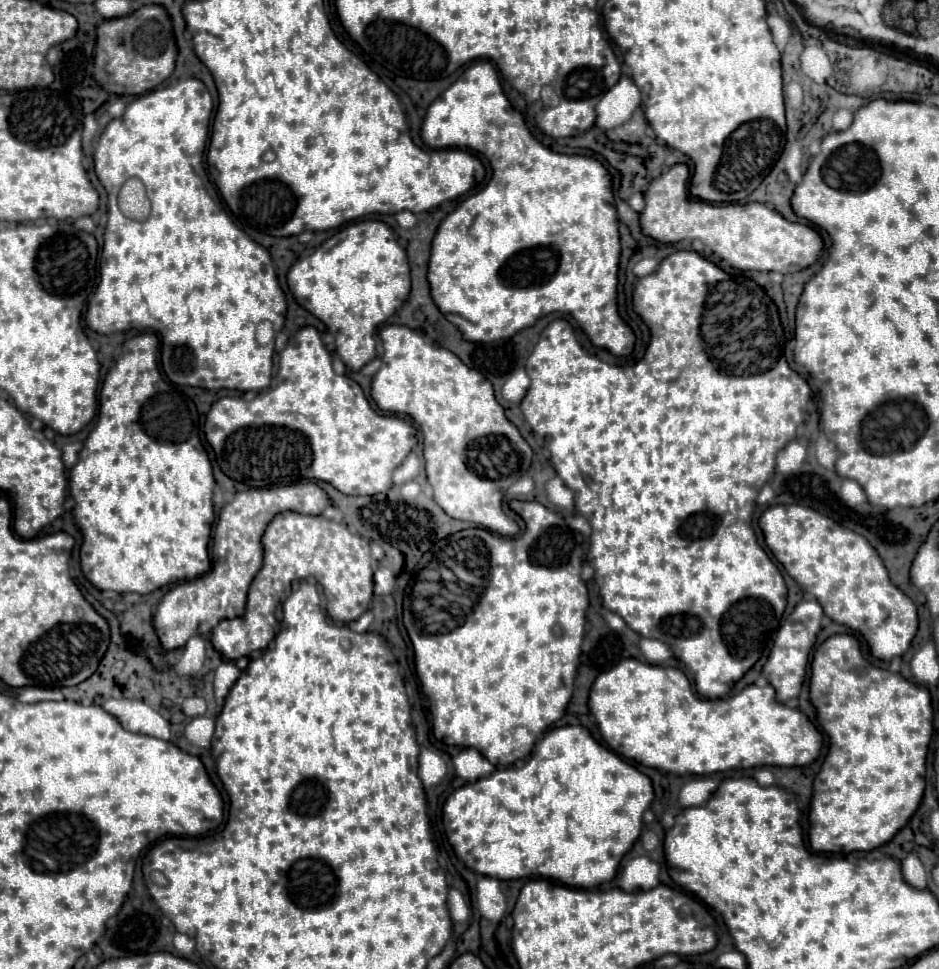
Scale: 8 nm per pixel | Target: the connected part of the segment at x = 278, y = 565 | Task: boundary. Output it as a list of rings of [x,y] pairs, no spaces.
[[[284,511],[270,521],[262,537],[262,547],[264,561],[250,585],[246,613],[236,619],[224,619],[212,629],[212,645],[224,657],[240,659],[266,649],[266,645],[274,639],[274,611],[280,595],[284,593],[284,583],[288,585],[298,577],[316,577],[328,601],[326,611],[334,621],[350,623],[368,611],[374,587],[370,547],[362,541],[362,537],[350,533],[344,523],[330,521],[322,515]]]

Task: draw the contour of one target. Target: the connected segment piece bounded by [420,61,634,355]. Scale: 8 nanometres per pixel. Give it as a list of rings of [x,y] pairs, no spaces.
[[[476,61],[472,63],[462,77],[452,83],[438,99],[434,99],[426,111],[426,117],[422,121],[422,129],[420,129],[420,137],[422,141],[432,147],[432,149],[446,149],[446,147],[458,147],[458,149],[472,149],[476,153],[482,153],[490,167],[492,167],[492,177],[488,181],[488,185],[466,197],[458,209],[450,215],[444,217],[444,221],[440,223],[440,227],[436,229],[436,235],[432,239],[432,249],[430,249],[430,261],[428,261],[428,283],[430,283],[430,295],[434,299],[434,303],[438,305],[440,313],[460,329],[462,337],[466,341],[474,341],[474,343],[490,343],[490,341],[498,341],[498,339],[510,339],[516,331],[534,325],[540,317],[548,315],[548,313],[568,313],[576,319],[578,327],[588,335],[588,339],[602,349],[608,349],[614,355],[630,355],[634,349],[634,333],[630,331],[630,327],[618,317],[618,309],[616,309],[616,283],[618,283],[618,257],[620,257],[620,235],[618,235],[618,217],[616,217],[616,205],[614,205],[614,197],[612,197],[612,179],[608,175],[608,171],[604,169],[604,165],[592,157],[582,157],[582,155],[562,155],[562,153],[554,153],[550,149],[546,149],[542,143],[538,143],[530,131],[526,129],[526,123],[522,119],[522,115],[518,111],[514,111],[514,107],[510,105],[510,101],[506,99],[496,69],[492,63],[488,61]]]

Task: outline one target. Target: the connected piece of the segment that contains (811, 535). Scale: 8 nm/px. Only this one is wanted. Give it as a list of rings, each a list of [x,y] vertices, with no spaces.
[[[802,505],[768,507],[758,525],[776,561],[784,565],[804,593],[816,597],[832,621],[858,631],[870,645],[872,655],[882,661],[906,653],[918,631],[916,607],[890,583],[882,559],[862,535]]]

